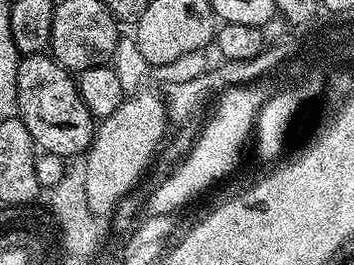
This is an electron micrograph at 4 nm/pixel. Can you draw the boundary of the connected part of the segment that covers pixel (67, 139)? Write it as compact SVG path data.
M50 54L23 56L17 70L18 115L35 140L36 149L64 158L86 153L95 137L97 121L79 93L76 77Z

